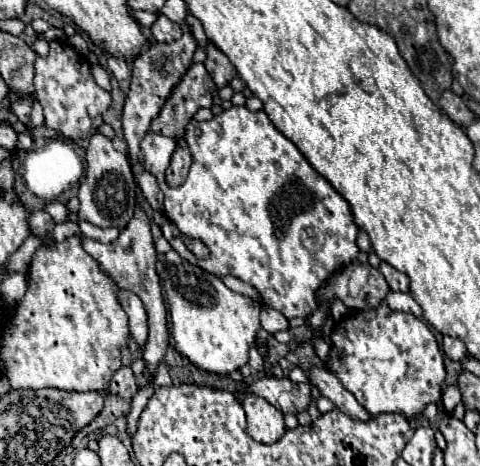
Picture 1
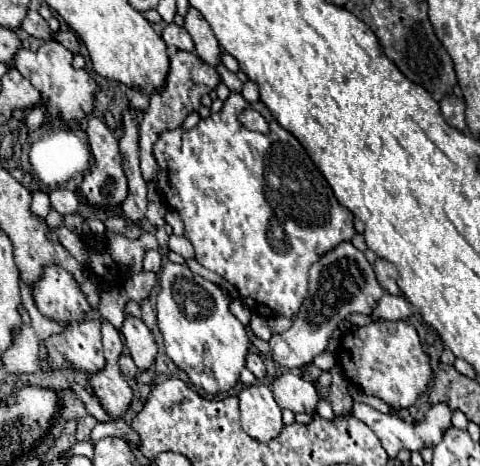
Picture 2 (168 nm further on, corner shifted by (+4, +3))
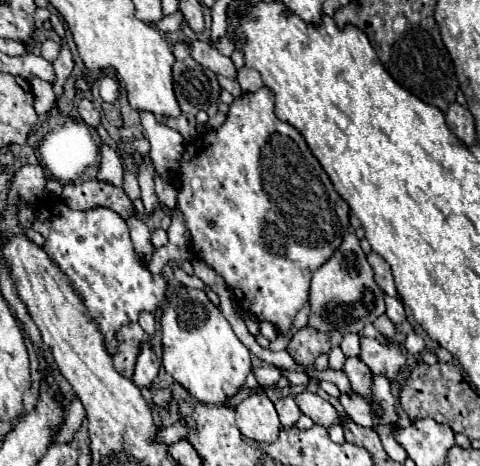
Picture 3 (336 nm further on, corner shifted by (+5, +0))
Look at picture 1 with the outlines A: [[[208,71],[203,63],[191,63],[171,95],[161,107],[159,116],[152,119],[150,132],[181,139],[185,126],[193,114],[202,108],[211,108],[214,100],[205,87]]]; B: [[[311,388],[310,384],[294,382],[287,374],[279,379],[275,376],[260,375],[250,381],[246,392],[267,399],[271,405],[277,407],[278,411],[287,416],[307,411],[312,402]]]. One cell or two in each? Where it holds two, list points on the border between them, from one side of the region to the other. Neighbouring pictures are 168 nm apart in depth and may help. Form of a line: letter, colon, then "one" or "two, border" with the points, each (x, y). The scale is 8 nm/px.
A: one
B: one

